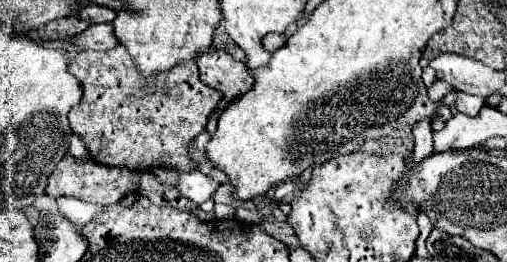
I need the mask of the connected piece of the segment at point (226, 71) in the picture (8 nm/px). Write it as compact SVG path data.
M211 51L199 57L197 65L201 71L201 81L223 93L223 99L217 105L219 111L253 87L255 79L247 71L247 65L233 61L233 57L225 51Z

